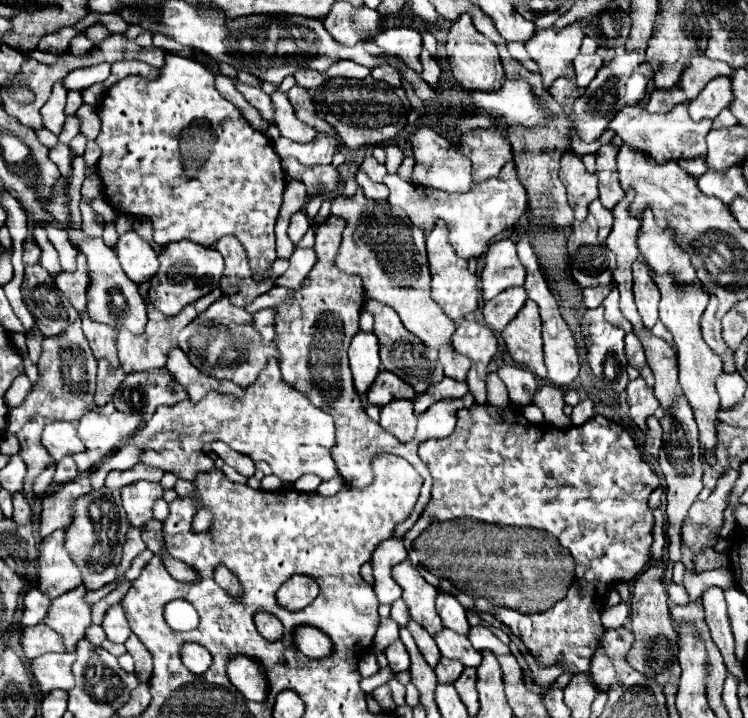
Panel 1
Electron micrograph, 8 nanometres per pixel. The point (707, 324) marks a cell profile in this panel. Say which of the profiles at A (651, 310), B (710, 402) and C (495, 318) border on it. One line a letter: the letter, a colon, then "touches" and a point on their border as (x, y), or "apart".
A: apart
B: touches (704, 339)
C: apart

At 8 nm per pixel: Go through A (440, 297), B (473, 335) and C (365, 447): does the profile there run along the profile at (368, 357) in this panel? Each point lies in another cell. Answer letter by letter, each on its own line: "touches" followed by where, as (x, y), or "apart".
A: apart
B: apart
C: touches (349, 364)

